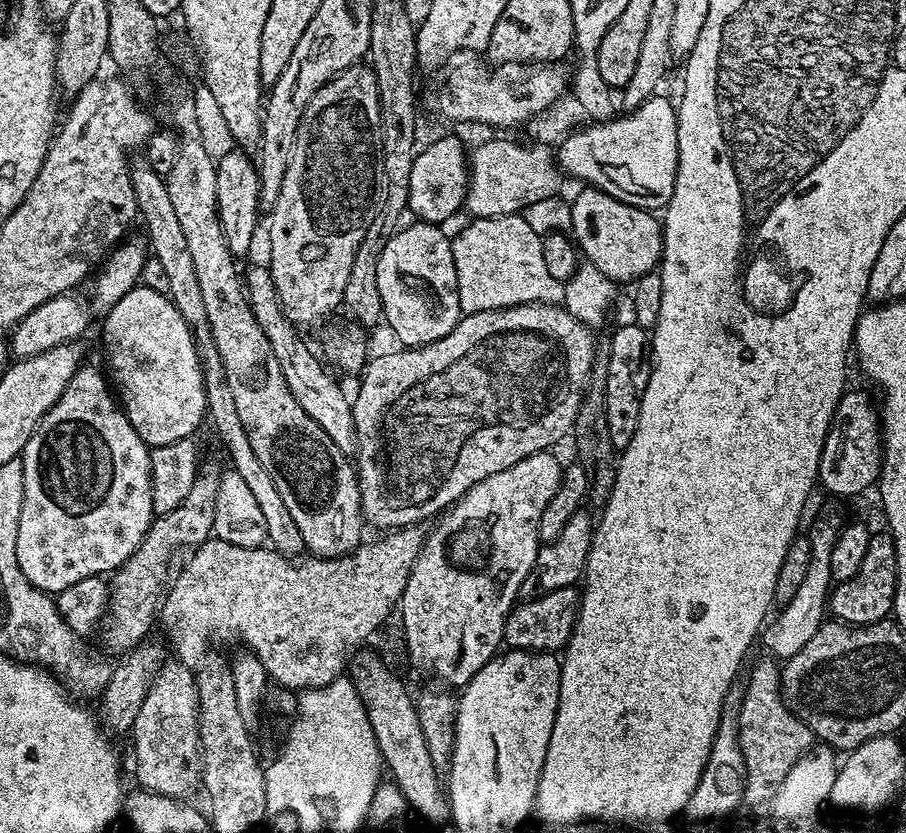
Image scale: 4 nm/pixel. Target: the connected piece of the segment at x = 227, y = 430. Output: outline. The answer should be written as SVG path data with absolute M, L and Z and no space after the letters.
M140 154L131 157L129 172L131 185L134 187L137 213L142 217L142 220L144 216L150 240L150 242L148 241L149 249L152 256L163 265L167 279L169 279L170 288L167 295L175 308L182 314L183 320L187 322L188 328L191 329L195 338L196 351L199 354L203 370L210 424L212 420L221 440L226 443L228 454L232 460L232 470L241 475L246 486L253 491L257 505L261 507L262 518L266 519L267 541L275 551L282 553L282 555L289 558L297 557L305 549L302 536L298 531L298 526L294 523L294 518L290 515L290 510L287 509L282 500L281 494L275 489L270 474L263 469L262 462L258 461L258 456L254 454L253 446L250 445L249 436L246 434L244 423L241 420L238 394L233 383L232 386L230 384L229 367L222 362L218 346L214 343L209 315L206 314L205 299L202 298L201 286L198 283L197 267L194 266L194 258L191 257L186 236L178 223L173 202L170 201L167 181L160 174L154 172L150 168L149 162Z

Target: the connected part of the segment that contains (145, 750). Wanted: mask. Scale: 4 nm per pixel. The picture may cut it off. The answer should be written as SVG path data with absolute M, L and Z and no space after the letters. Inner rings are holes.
M172 658L161 664L148 693L142 698L142 710L130 733L136 742L136 780L145 792L167 796L169 800L183 801L202 784L200 763L200 699L196 693L195 675L179 660Z

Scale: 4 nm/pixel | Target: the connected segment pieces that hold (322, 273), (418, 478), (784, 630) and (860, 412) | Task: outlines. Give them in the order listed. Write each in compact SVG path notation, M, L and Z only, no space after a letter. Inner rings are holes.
M353 66L339 72L310 98L302 122L298 122L294 150L290 152L286 178L282 178L282 190L278 190L278 202L270 209L266 263L272 271L280 306L292 325L303 329L320 324L336 307L341 307L355 254L375 217L383 192L383 126L378 82L371 67Z
M520 304L513 308L488 309L485 312L461 315L446 338L433 344L423 344L420 348L404 348L385 357L374 357L367 361L359 377L360 389L352 400L352 417L356 427L356 446L354 449L354 468L360 482L360 511L363 519L368 520L380 530L395 530L419 525L420 520L431 521L437 514L456 503L478 482L498 474L536 452L551 449L560 439L571 433L576 415L584 401L584 390L588 386L588 375L596 360L597 341L592 341L593 329L574 318L573 314L559 304Z
M824 512L808 528L806 539L810 546L810 566L806 569L802 586L798 586L798 594L794 594L794 599L779 609L780 613L777 614L776 621L774 616L762 632L762 644L764 640L765 650L770 655L777 656L777 658L772 657L777 661L783 662L798 654L798 650L802 650L802 646L806 646L806 642L810 642L810 638L818 634L821 624L825 623L828 598L834 587L834 581L828 569L830 550L834 550L834 542L838 538L841 527L842 519L840 520L838 513Z
M845 391L834 410L826 442L822 446L819 487L832 496L860 496L880 479L882 459L882 416L872 409L872 400L864 392Z

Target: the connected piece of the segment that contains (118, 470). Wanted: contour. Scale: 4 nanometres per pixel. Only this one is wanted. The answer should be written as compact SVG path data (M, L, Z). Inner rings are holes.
M82 366L76 371L74 378L70 378L66 390L62 390L62 398L58 398L56 405L42 418L42 422L34 430L30 442L26 442L22 453L24 493L22 494L22 514L18 518L18 542L16 543L18 566L22 570L22 574L26 574L26 578L32 583L33 588L49 594L58 594L62 590L66 590L66 586L74 586L74 582L82 582L82 578L103 577L104 572L115 573L117 568L121 568L127 562L130 554L134 554L134 550L138 550L138 546L144 540L144 535L147 534L148 527L152 525L154 519L150 458L148 457L149 445L145 444L138 434L138 430L134 430L134 426L130 426L128 415L124 413L123 407L118 403L105 373L101 369L100 372L98 369L88 368L88 366Z

